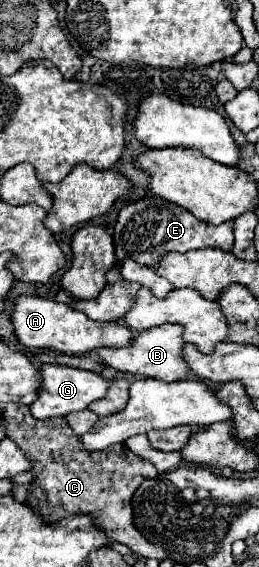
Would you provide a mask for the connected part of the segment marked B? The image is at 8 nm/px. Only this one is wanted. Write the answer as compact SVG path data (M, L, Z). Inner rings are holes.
M165 323L161 327L153 327L153 329L145 329L145 331L137 333L129 347L119 347L119 349L101 347L95 351L97 351L97 357L101 363L105 363L121 373L129 373L129 375L137 375L137 377L151 377L151 379L161 379L161 381L171 383L171 381L185 379L189 373L189 367L181 359L181 349L183 349L181 327Z

